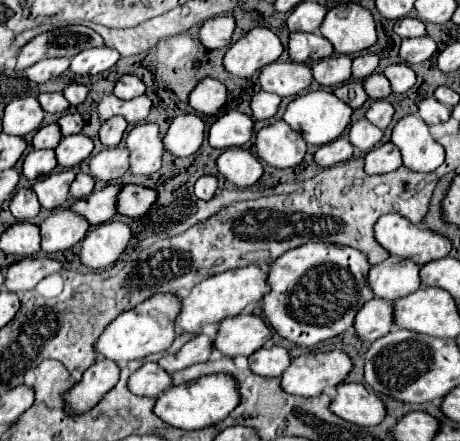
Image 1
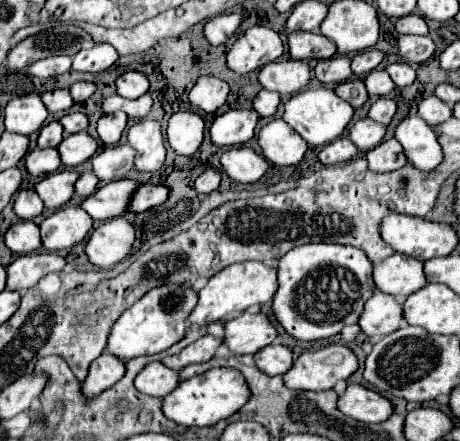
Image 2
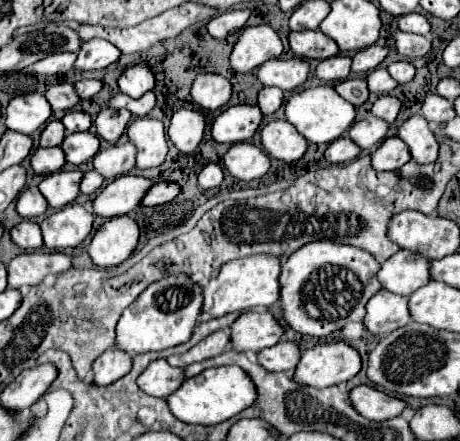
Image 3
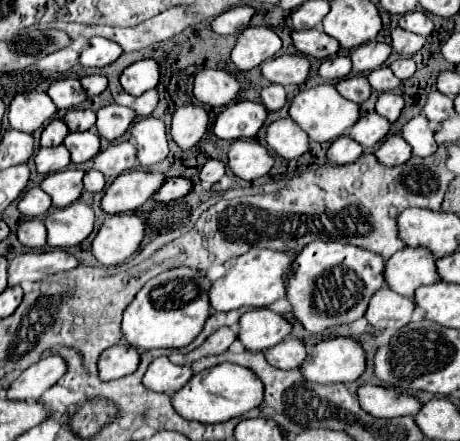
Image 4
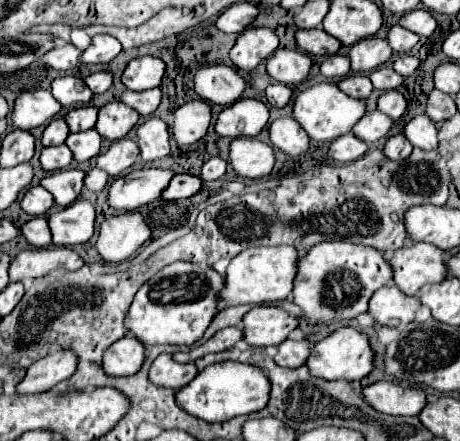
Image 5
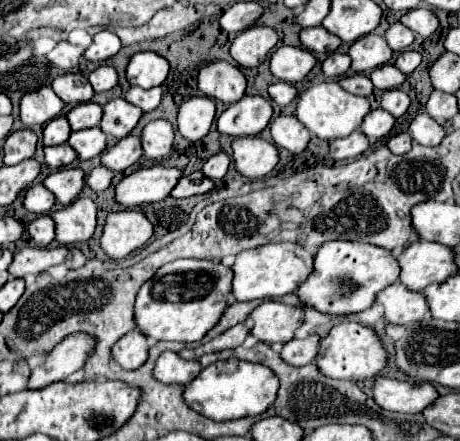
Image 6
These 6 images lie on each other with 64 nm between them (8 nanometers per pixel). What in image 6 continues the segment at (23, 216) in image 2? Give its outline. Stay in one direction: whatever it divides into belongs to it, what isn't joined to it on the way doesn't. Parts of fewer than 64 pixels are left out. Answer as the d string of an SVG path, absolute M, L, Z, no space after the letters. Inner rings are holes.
M42 184L30 186L24 196L24 208L34 214L48 214L52 210L54 202L56 202L54 194L48 188L44 188Z

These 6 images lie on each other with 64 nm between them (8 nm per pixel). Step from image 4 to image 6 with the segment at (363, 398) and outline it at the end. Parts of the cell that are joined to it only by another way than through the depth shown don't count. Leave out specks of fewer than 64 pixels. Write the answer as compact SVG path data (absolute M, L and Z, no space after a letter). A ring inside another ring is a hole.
M376 378L372 388L372 398L380 408L404 414L422 412L428 404L432 404L432 400L436 400L436 396L434 386L428 382L414 384L392 378Z

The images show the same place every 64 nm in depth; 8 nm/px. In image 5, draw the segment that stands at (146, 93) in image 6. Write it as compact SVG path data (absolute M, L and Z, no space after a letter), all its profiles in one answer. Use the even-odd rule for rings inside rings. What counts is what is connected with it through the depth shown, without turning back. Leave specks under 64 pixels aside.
M152 88L146 92L132 92L132 90L124 90L124 94L120 96L120 102L124 102L126 106L134 108L140 116L150 116L158 104L160 104L160 88Z

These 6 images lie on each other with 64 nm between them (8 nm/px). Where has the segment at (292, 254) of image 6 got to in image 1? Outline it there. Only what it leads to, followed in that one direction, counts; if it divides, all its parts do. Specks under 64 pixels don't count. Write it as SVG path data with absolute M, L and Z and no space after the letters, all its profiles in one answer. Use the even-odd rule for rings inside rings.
M248 266L248 268L236 268L228 270L216 276L210 276L202 282L198 282L190 294L182 300L180 312L176 316L176 328L180 332L190 332L190 334L200 334L204 324L214 324L220 322L228 316L236 316L244 312L250 304L256 304L264 298L264 292L268 292L266 284L266 272L260 266Z

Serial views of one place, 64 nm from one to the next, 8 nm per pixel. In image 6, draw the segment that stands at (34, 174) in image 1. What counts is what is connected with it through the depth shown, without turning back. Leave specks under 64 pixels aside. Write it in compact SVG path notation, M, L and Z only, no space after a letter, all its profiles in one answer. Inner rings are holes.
M58 144L58 146L50 146L44 148L44 162L48 168L66 168L76 160L76 152L68 146L68 144Z

